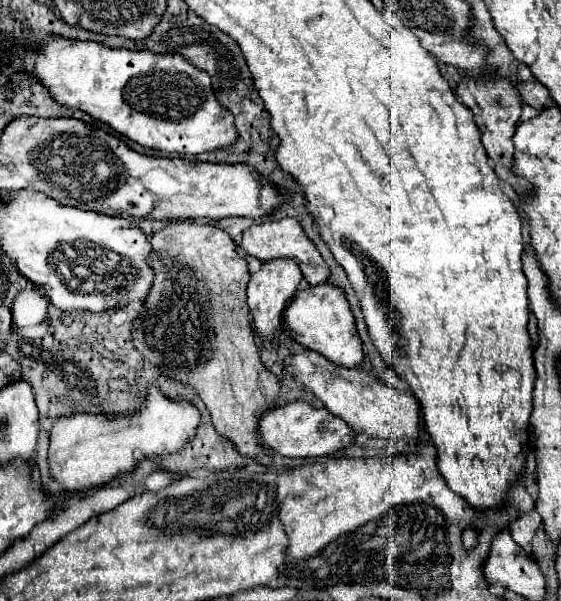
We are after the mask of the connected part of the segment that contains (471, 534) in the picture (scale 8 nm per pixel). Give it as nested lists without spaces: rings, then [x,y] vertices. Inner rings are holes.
[[[464,528],[462,532],[462,546],[466,550],[472,550],[478,544],[478,528]]]

